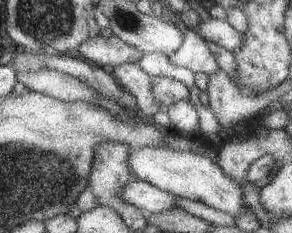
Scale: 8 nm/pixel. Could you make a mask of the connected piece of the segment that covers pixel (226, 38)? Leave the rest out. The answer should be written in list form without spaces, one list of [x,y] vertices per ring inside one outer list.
[[[212,17],[203,21],[200,20],[194,32],[204,41],[214,42],[214,44],[222,46],[228,52],[242,46],[241,34],[236,32],[226,21],[213,19]]]

